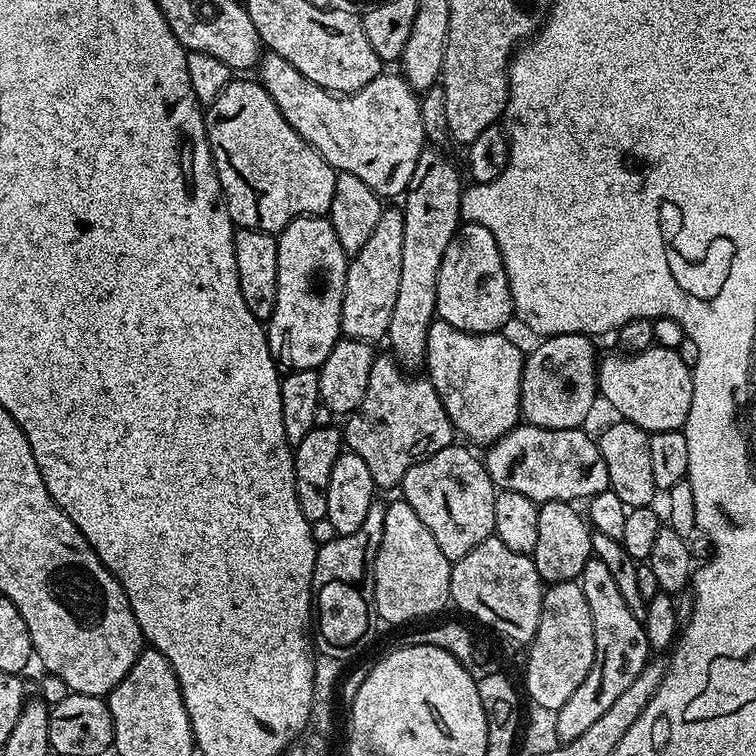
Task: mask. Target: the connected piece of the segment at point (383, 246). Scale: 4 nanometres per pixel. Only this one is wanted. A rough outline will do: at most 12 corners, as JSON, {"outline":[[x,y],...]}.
{"outline":[[385,207],[349,259],[347,339],[387,337],[402,278],[403,211]]}

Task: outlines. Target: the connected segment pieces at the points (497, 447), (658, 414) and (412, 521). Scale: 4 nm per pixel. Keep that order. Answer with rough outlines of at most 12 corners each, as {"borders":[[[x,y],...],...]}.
{"borders":[[[524,422],[487,445],[497,489],[536,505],[609,491],[583,427]],[[675,348],[599,361],[599,395],[649,434],[683,429],[692,370]],[[402,498],[386,507],[376,614],[432,616],[453,561]]]}

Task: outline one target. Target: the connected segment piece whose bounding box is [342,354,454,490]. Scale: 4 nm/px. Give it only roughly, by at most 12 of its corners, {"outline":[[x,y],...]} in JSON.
{"outline":[[391,354],[342,424],[377,489],[438,454],[454,429],[432,381]]}

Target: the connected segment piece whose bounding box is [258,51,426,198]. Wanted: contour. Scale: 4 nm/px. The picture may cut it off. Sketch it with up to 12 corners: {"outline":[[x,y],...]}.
{"outline":[[286,58],[258,83],[337,173],[403,197],[426,147],[403,75],[328,92]]}

